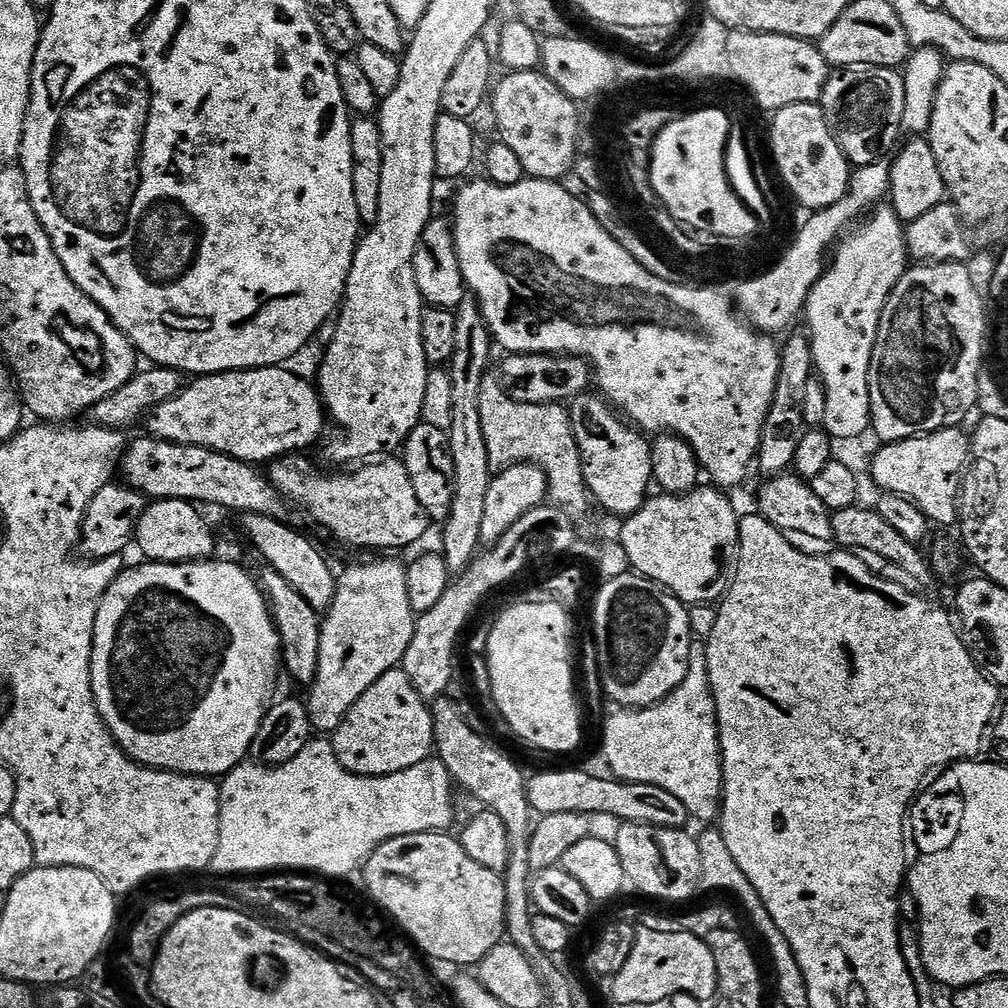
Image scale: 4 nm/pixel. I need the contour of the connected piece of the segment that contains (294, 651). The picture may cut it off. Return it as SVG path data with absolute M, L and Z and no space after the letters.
M265 567L263 571L264 573L258 576L258 583L261 592L264 593L264 599L268 602L268 609L272 611L272 620L276 623L276 629L280 635L280 654L283 671L287 675L289 672L298 683L304 684L304 686L311 686L316 681L316 675L318 674L321 613L316 612L314 606L310 606L310 602L306 602L306 598L302 598L302 594L298 594L298 590L294 590L294 586L290 586L290 582L286 582L286 578L282 578L282 574L278 574L270 567Z

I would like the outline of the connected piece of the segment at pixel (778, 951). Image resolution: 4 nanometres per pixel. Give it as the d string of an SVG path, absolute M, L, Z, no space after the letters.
M719 830L699 833L698 839L702 854L700 888L708 892L733 892L744 903L744 908L748 911L753 926L764 935L764 940L768 943L768 952L772 955L773 966L776 967L776 992L786 1003L794 1003L796 992L805 991L804 975L802 966L798 966L798 958L794 958L794 950L790 946L790 942L786 942L786 934L782 934L782 930L778 930L778 926L774 926L774 918L770 918L758 890L754 890L754 886L750 886L750 878L746 878L746 874L742 874L742 866L738 866L738 862L734 862L734 854L730 854L730 849L726 846L724 836Z

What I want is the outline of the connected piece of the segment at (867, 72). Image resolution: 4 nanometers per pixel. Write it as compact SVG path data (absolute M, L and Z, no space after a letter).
M856 64L852 68L833 71L824 84L824 93L818 103L849 165L865 168L877 164L889 155L888 151L891 153L897 147L896 139L902 136L902 110L906 110L906 86L897 69Z

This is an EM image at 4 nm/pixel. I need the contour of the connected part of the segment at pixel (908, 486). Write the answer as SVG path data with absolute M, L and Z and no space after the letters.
M963 427L939 428L926 436L915 436L909 440L897 440L894 444L884 444L881 452L872 460L870 471L876 479L876 484L884 492L904 495L906 499L916 503L933 525L952 524L958 520L958 505L962 500L962 485L970 468L972 442L969 433Z

